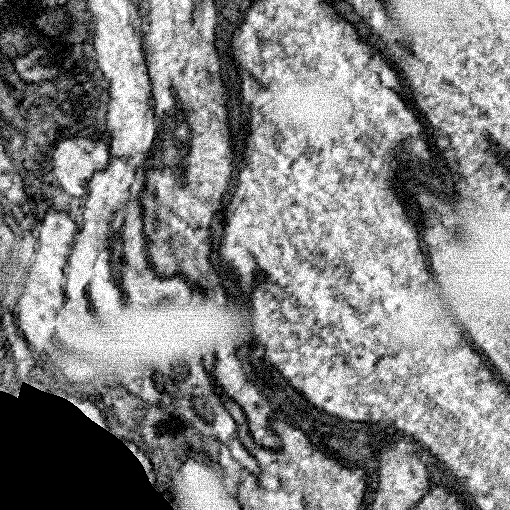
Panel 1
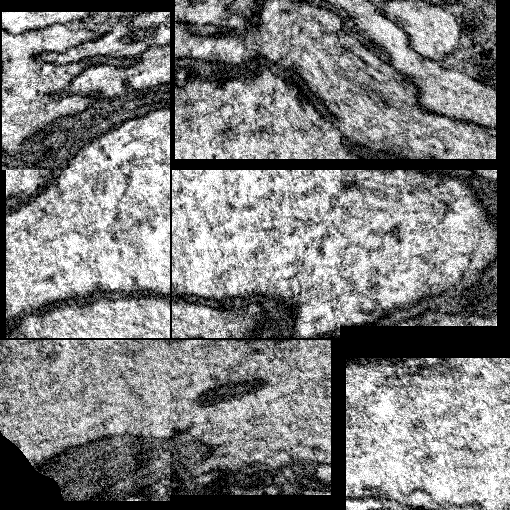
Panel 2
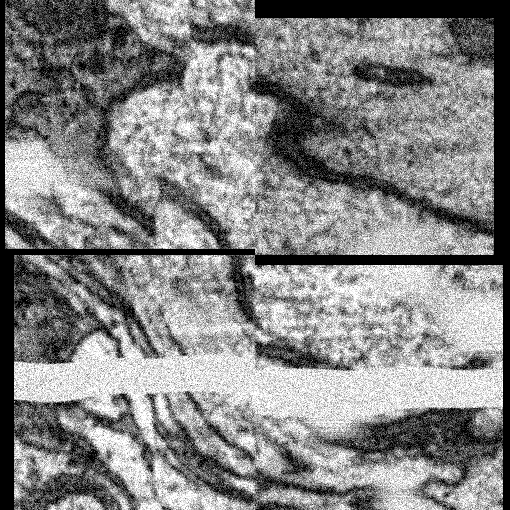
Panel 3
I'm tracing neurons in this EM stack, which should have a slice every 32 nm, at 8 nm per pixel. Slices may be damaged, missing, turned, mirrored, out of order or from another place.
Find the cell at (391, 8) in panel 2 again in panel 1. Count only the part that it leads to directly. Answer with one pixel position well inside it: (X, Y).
(75, 161)

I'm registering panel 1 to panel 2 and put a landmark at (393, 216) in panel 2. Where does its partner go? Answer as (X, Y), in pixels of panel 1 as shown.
(284, 85)

